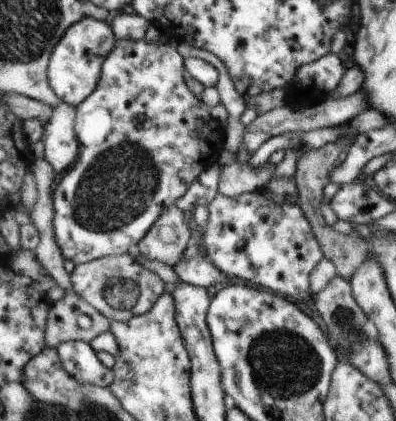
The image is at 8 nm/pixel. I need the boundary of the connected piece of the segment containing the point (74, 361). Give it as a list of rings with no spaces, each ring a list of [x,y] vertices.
[[[70,340],[57,347],[64,369],[80,383],[110,388],[115,382],[115,371],[100,363],[96,350],[87,341]]]

